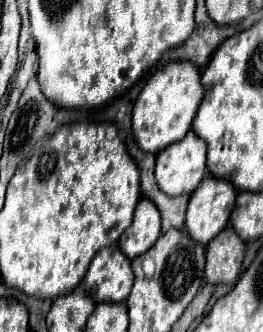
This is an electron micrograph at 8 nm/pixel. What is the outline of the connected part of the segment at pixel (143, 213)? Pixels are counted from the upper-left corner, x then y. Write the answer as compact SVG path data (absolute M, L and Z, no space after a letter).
M141 198L135 208L131 228L125 230L123 236L119 238L119 248L129 260L133 260L145 254L159 236L161 236L161 214L157 212L157 206L151 200Z

